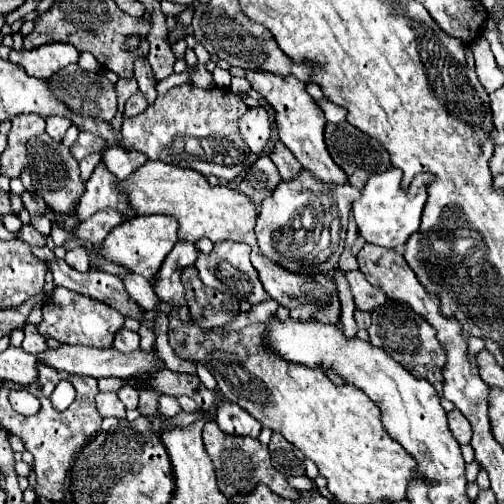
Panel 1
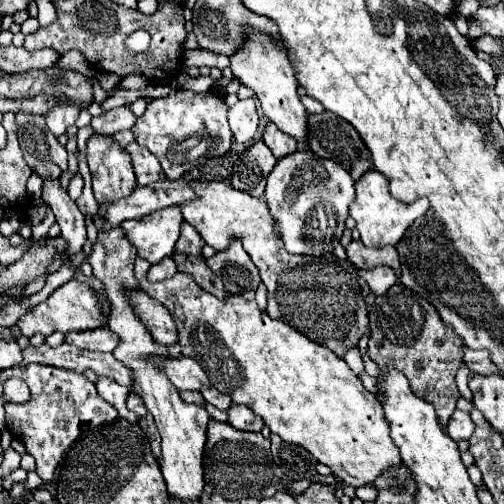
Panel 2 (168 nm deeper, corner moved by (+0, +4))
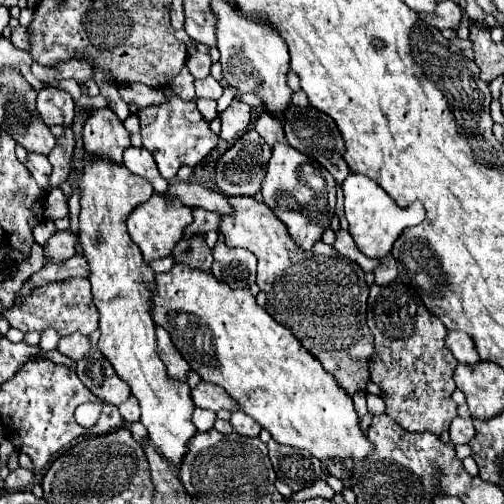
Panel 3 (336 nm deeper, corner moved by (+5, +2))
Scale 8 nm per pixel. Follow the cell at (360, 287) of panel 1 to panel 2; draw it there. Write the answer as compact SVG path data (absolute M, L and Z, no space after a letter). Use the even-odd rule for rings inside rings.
M376 267L374 271L360 269L358 277L362 277L366 281L372 295L384 295L392 285L398 283L398 279L390 267Z

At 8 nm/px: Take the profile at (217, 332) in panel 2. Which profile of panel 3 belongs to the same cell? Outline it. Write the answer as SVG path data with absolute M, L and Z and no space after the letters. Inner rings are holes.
M175 263L171 271L155 275L151 317L155 325L163 327L171 335L173 345L187 359L191 369L195 363L195 371L203 381L219 385L231 397L235 397L241 411L251 415L263 429L267 429L277 443L311 451L319 461L327 463L329 473L339 479L349 475L345 469L347 455L353 455L355 463L359 463L363 457L367 457L367 453L371 453L371 445L359 427L351 397L339 389L335 377L327 373L323 365L311 357L311 353L307 353L283 325L275 323L275 319L261 305L257 305L249 289L231 289L227 283L217 281L213 273ZM331 457L339 457L339 461L329 463Z

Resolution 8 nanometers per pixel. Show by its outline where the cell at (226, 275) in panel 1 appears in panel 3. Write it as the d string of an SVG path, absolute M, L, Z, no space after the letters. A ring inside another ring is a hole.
M219 235L217 245L213 247L213 275L231 285L233 289L243 289L255 283L255 255L247 249L231 249L225 245L223 235Z

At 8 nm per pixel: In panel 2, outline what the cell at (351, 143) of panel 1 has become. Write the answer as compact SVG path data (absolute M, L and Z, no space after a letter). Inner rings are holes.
M324 111L320 115L310 115L310 121L308 121L308 143L310 143L310 149L314 153L318 153L320 157L330 159L334 163L340 163L352 175L354 181L358 181L366 171L372 169L372 153L364 145L364 141L358 135L358 131L348 121L340 119L338 115L334 115L330 111Z

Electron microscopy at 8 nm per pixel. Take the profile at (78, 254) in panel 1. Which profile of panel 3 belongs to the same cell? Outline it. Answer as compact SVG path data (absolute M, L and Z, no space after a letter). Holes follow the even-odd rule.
M27 153L25 167L29 169L29 173L31 173L31 177L35 179L37 185L47 185L49 175L51 175L51 163L49 163L49 159L45 155Z

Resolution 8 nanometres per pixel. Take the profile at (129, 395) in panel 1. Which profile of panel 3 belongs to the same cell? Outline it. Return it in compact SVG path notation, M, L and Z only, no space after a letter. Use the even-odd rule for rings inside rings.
M129 395L129 399L127 399L125 403L121 403L121 405L119 405L119 413L121 413L121 415L123 415L123 419L125 419L125 421L129 421L129 423L139 421L139 403L135 401L135 397L133 397L133 395Z

